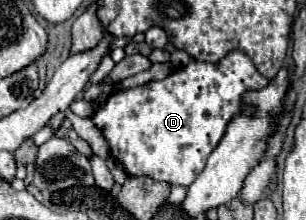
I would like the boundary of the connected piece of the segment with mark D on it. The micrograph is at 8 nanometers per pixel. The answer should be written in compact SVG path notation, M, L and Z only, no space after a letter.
M235 50L227 54L227 58L219 60L217 64L207 64L207 62L197 62L191 60L189 66L171 72L163 80L149 82L145 86L129 88L115 92L109 96L109 100L93 114L95 126L103 132L111 146L111 156L117 158L129 176L151 176L161 182L169 184L183 184L189 186L197 174L205 168L207 156L213 152L213 148L219 144L219 140L225 134L227 122L239 112L239 98L247 90L259 90L267 86L267 78L263 78L251 58L247 54Z

